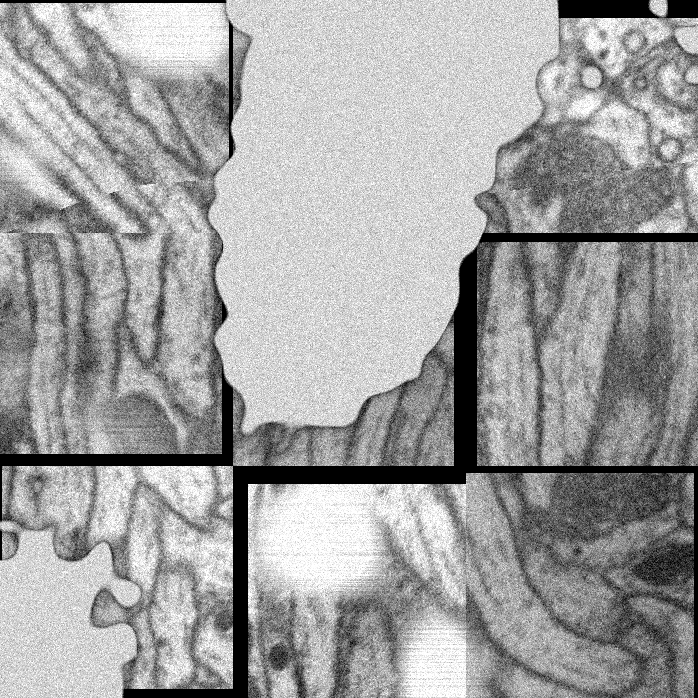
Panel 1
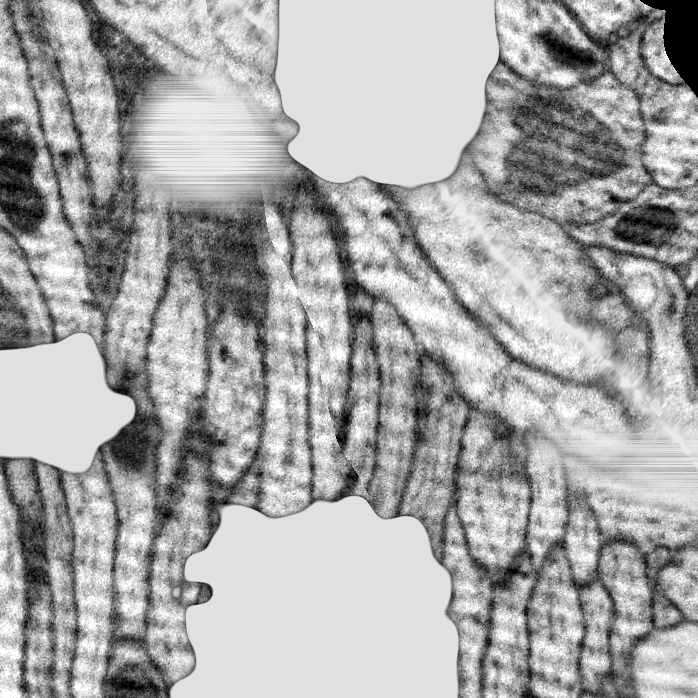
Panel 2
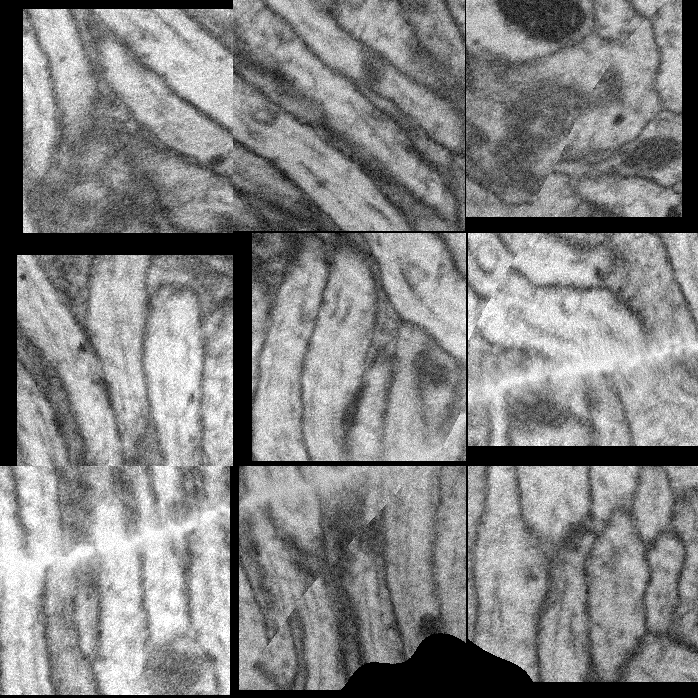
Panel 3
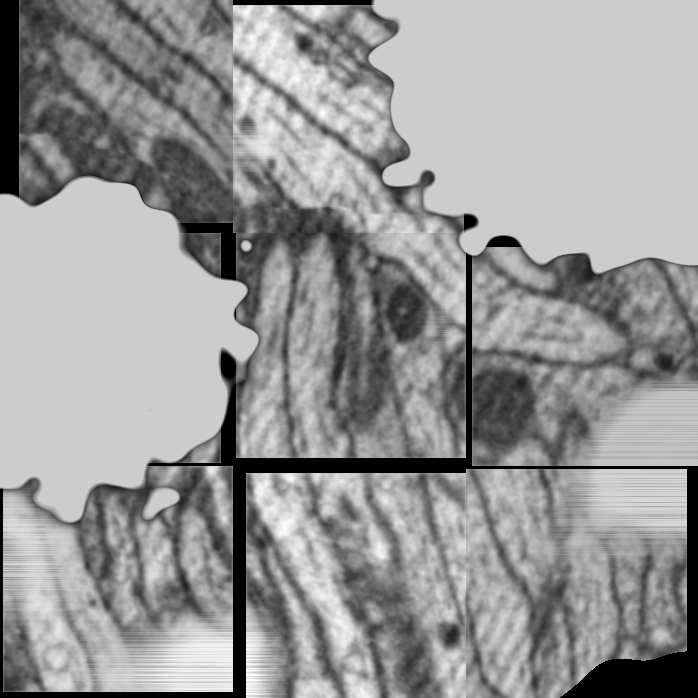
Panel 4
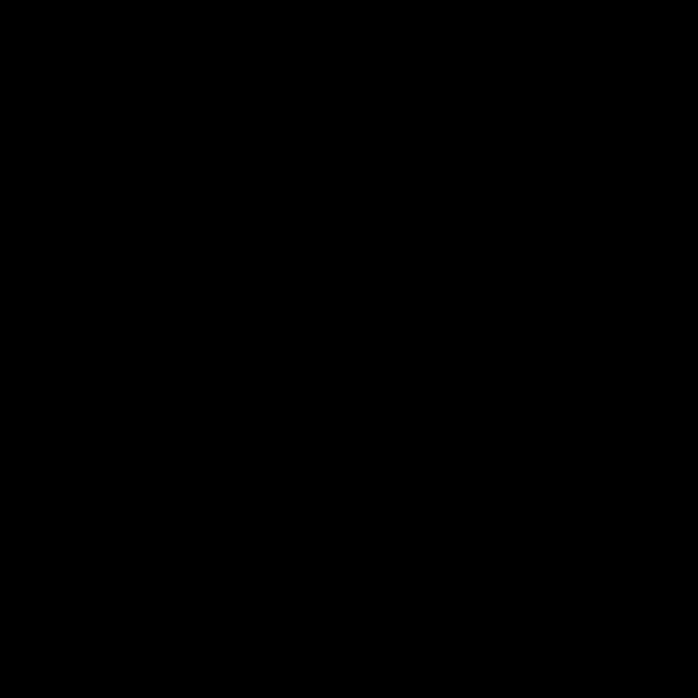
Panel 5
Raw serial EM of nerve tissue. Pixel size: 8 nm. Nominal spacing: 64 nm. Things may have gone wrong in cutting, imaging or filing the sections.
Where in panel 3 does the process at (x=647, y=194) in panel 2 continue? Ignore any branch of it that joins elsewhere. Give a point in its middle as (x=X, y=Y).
(x=671, y=147)

